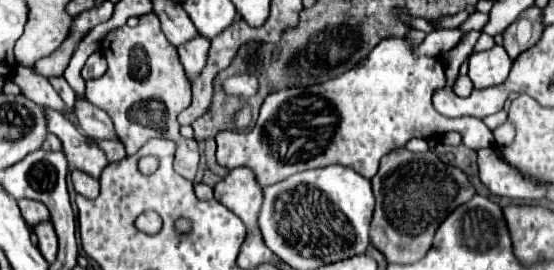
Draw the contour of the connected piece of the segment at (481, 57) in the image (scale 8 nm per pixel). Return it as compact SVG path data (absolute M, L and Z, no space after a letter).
M493 46L485 52L473 52L469 58L469 78L475 88L487 88L501 84L511 70L513 60L503 46Z

